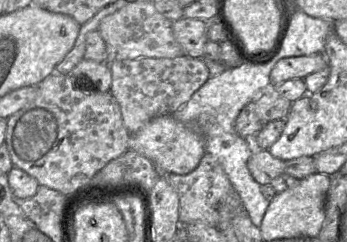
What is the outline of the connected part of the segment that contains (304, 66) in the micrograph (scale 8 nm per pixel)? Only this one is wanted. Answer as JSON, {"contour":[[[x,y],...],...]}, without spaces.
{"contour":[[[323,53],[284,57],[273,66],[270,81],[272,85],[276,85],[291,78],[305,78],[308,74],[327,65],[328,62]]]}

